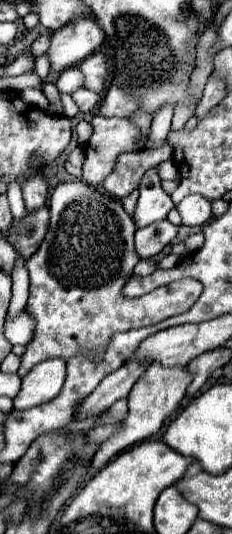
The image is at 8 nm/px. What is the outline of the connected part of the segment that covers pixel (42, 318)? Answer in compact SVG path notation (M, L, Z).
M66 182L60 184L54 194L50 196L50 228L48 234L38 248L38 252L26 260L26 268L30 272L30 298L26 310L36 318L36 332L34 340L26 346L22 354L22 366L18 376L24 378L34 364L50 360L50 358L64 358L80 352L102 352L106 342L114 332L124 332L130 328L144 328L156 322L162 322L174 314L186 312L202 294L202 284L198 280L184 278L178 282L162 286L136 300L126 300L122 296L122 286L126 284L130 270L140 260L134 252L134 222L124 212L122 202L112 194L102 190L92 190L84 182Z

